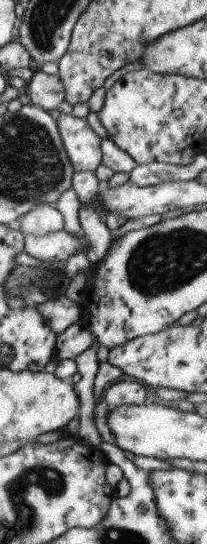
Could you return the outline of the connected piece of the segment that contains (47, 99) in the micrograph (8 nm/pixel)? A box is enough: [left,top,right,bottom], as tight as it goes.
[28,66,65,114]

